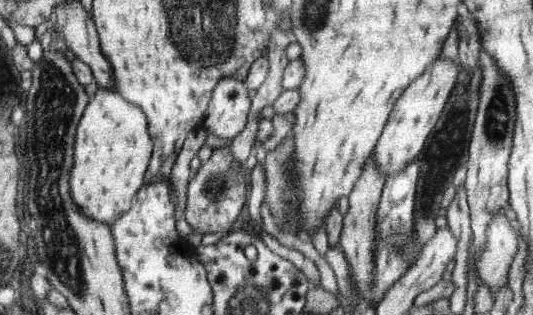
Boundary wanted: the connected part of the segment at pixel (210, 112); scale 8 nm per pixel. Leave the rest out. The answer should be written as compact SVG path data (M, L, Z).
M222 77L214 87L203 125L220 138L233 140L246 126L251 98L245 81Z

